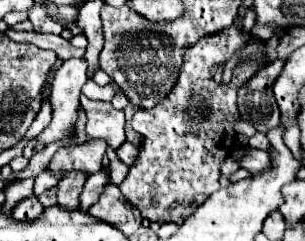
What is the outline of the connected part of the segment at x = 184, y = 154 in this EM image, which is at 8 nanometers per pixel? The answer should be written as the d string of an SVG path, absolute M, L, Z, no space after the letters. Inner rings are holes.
M236 21L219 34L201 38L185 54L185 64L181 68L179 80L167 98L171 102L165 100L151 110L135 112L133 130L143 136L141 154L137 164L129 170L127 180L119 188L123 196L133 202L145 218L181 224L201 204L201 196L211 196L215 190L219 190L219 166L229 154L231 144L235 142L233 122L239 118L239 86L267 62L263 55L265 41L258 39L250 44L252 37ZM237 48L245 48L254 53L257 51L258 64L245 64L243 68L238 68L228 86L215 84L209 78L209 66L229 60Z

